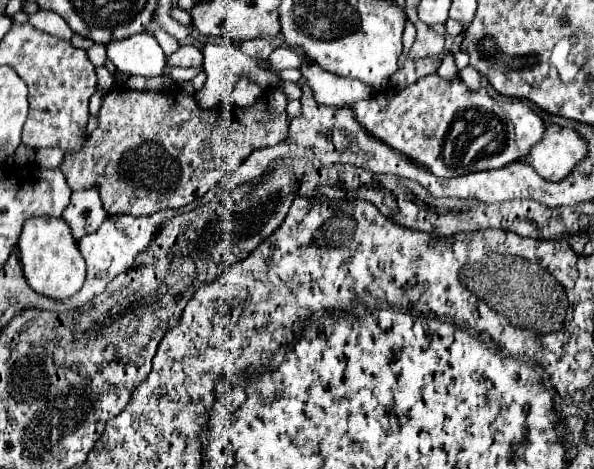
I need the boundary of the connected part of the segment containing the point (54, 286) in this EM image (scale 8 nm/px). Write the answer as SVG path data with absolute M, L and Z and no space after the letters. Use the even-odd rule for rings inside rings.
M30 218L22 228L18 250L22 272L34 292L40 292L42 296L54 300L66 300L82 288L86 276L86 262L78 250L76 240L72 238L68 224L62 218Z

